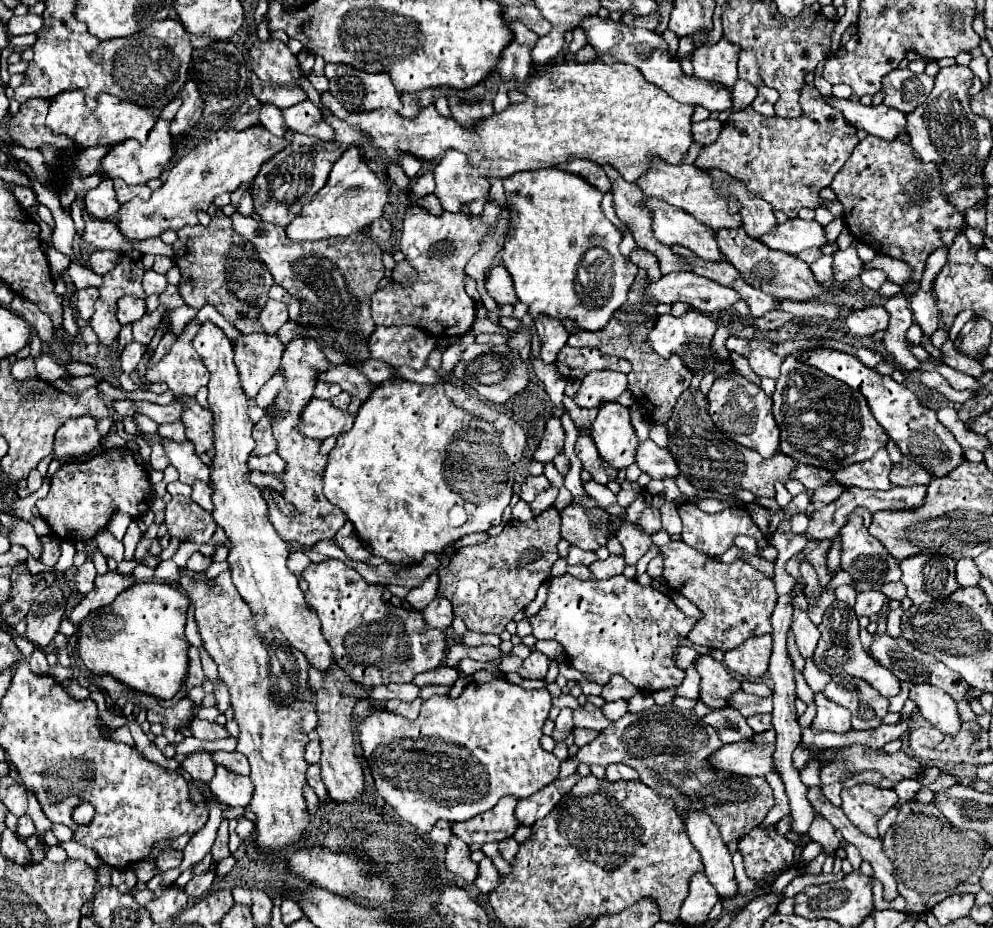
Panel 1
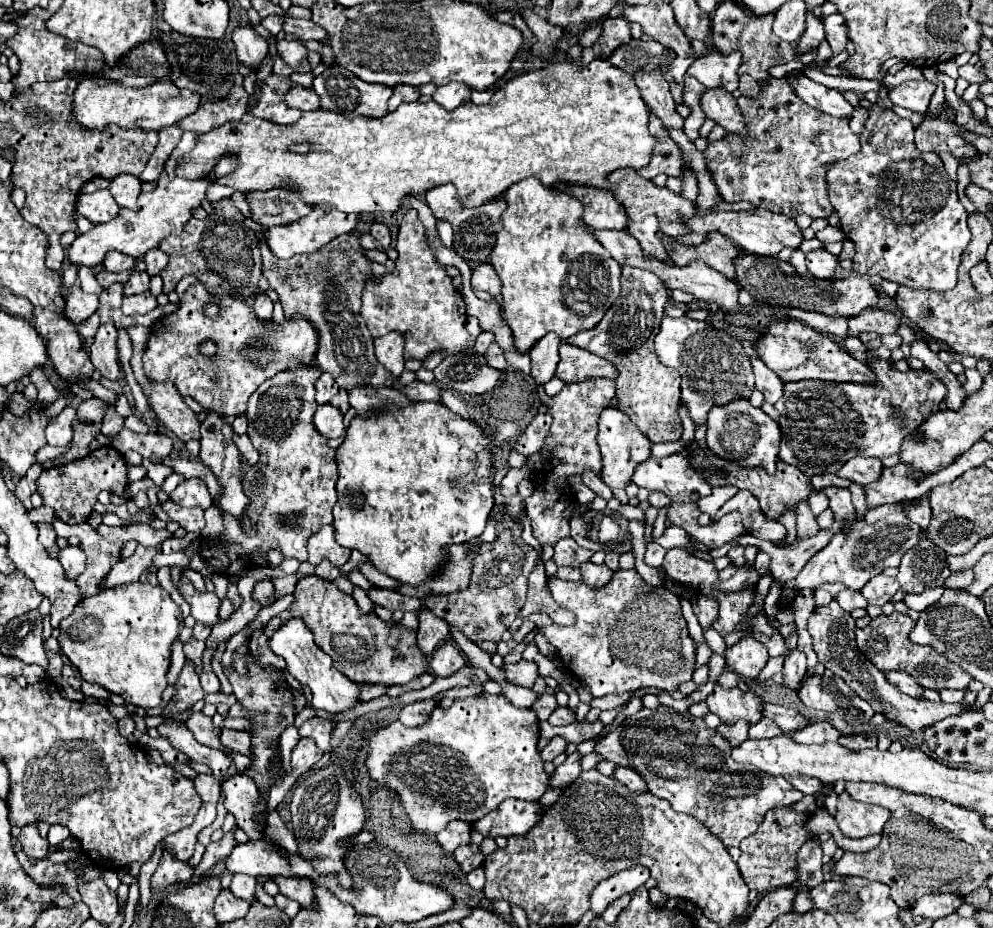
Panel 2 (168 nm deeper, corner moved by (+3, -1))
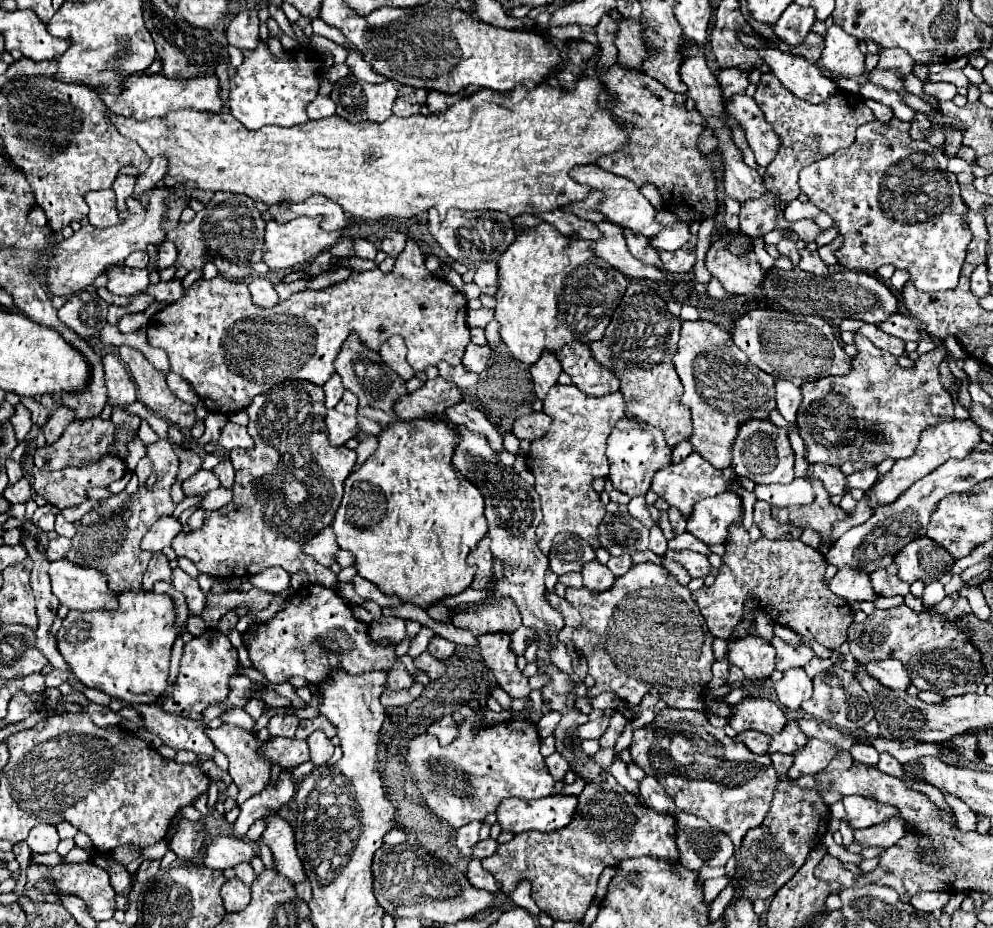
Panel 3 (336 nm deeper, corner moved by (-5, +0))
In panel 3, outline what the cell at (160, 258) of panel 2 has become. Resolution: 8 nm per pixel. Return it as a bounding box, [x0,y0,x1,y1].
[158,241,178,269]

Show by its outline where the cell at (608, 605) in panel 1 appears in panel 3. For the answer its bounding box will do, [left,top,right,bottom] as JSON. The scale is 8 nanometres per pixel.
[566,563,730,717]

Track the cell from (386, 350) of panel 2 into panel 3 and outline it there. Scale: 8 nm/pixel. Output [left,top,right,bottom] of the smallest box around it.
[380,335,414,379]

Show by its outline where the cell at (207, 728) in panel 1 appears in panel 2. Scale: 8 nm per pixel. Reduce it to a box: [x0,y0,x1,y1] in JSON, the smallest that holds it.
[222,730,252,756]

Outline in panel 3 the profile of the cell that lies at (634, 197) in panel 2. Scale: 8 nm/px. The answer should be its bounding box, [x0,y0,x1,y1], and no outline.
[570,165,662,237]

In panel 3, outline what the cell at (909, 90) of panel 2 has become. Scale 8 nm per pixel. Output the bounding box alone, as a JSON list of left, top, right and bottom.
[924,83,956,103]

